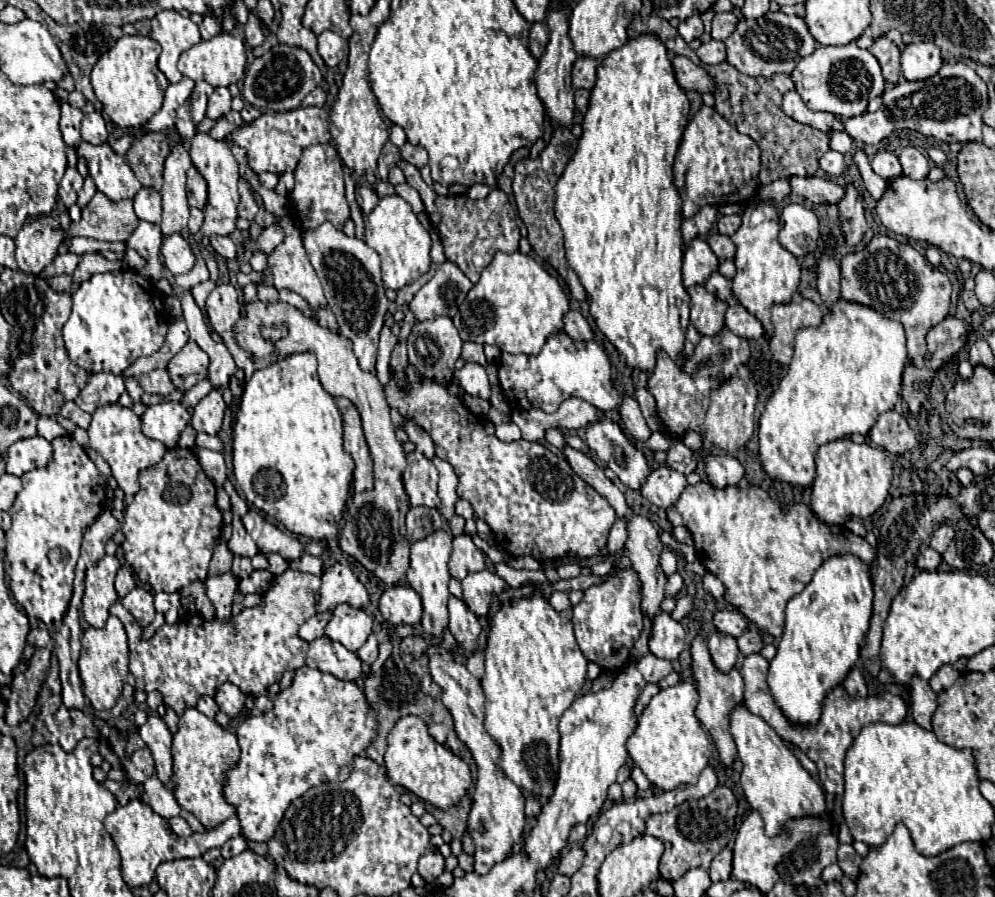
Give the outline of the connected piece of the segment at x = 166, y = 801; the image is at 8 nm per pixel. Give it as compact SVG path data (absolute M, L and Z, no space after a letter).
M152 774L144 782L144 790L146 790L146 796L148 796L150 808L154 808L162 818L172 818L172 816L179 815L186 819L193 832L204 832L206 830L194 815L180 809L174 794L158 780L156 774Z

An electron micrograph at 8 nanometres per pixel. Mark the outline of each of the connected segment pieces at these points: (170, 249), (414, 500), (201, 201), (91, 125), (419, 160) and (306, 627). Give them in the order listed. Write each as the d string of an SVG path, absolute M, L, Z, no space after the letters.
M172 234L170 238L166 238L162 242L162 256L164 256L166 268L174 276L190 272L194 266L194 260L196 260L190 244L180 234Z
M414 450L406 454L406 470L402 474L404 490L408 494L410 506L438 508L438 470L422 452Z
M194 166L188 170L186 192L188 192L188 204L190 206L196 206L196 208L206 206L206 180L200 176L200 172Z
M96 110L90 112L90 114L84 114L80 132L82 132L82 140L90 142L90 144L104 144L106 138L108 138L106 122L104 122L102 114L96 112Z
M406 142L406 144L400 148L400 154L402 154L402 160L406 160L408 164L414 164L416 168L422 168L422 166L428 162L426 150L420 148L420 146L412 146L410 142Z
M330 612L312 616L310 620L306 620L306 622L300 626L298 636L300 636L302 640L306 640L306 642L312 642L312 640L316 640L316 638L322 638L328 620L330 620Z

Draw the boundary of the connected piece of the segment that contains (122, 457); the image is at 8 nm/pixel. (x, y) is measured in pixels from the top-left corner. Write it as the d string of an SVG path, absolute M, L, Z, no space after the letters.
M108 404L92 414L88 438L90 438L90 448L94 448L108 462L112 476L116 478L118 486L124 490L126 496L134 496L138 492L140 470L158 464L166 454L166 446L162 442L150 440L142 434L140 418L130 408L122 408L118 404Z

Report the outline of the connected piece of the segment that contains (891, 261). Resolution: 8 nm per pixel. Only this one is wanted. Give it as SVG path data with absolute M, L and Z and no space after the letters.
M876 234L864 250L842 258L840 286L844 300L866 304L884 316L902 322L908 340L908 358L916 366L924 364L926 332L942 322L950 312L952 284L944 272L936 270L910 244L900 244L890 236Z

